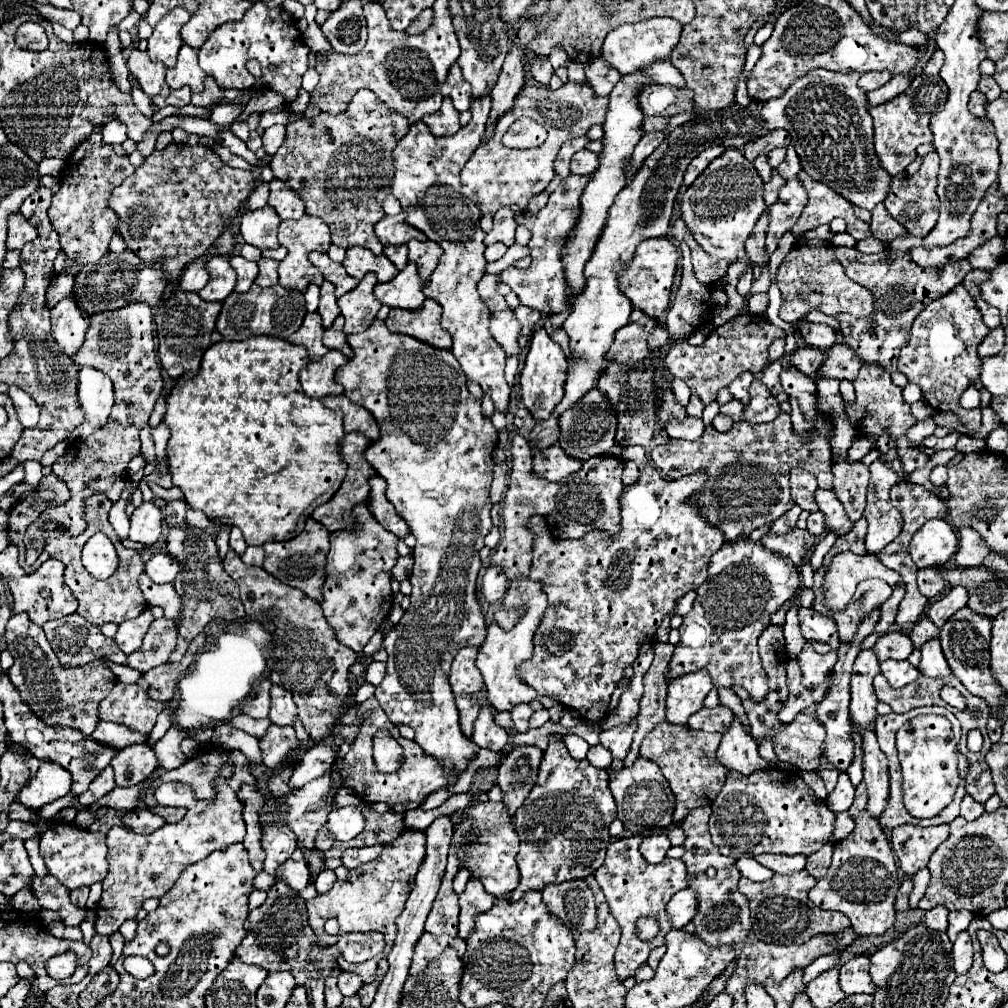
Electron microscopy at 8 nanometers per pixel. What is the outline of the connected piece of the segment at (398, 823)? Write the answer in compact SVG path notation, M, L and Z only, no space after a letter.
M362 801L358 805L358 809L365 817L365 828L362 831L362 836L357 836L354 839L354 847L363 847L366 845L366 838L370 838L370 844L367 846L373 846L372 844L388 844L392 842L394 838L398 838L404 828L402 828L402 814L394 814L392 810L388 810L384 814L378 814L370 805Z

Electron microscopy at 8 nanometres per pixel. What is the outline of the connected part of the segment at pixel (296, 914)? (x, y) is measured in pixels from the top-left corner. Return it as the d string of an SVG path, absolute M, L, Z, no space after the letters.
M278 880L270 890L268 898L262 906L250 910L246 922L246 938L236 948L236 956L246 964L258 964L268 972L288 970L294 974L298 986L306 986L312 978L324 980L330 970L336 966L336 956L342 952L340 944L330 948L320 948L316 944L314 930L308 924L306 900L300 898L294 888L290 888L284 880Z

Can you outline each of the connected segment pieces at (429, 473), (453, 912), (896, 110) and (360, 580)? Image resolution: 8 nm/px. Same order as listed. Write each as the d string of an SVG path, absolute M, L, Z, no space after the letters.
M378 318L364 332L350 334L348 344L354 350L354 358L338 368L336 380L344 386L346 398L364 406L376 418L380 438L364 450L364 458L386 480L388 500L396 506L396 512L408 522L416 536L412 552L414 570L410 576L410 608L404 612L400 624L390 628L384 638L388 668L374 696L390 720L400 720L398 724L408 724L416 730L418 746L438 760L448 776L446 790L450 790L478 754L478 746L458 724L458 710L448 684L448 672L454 654L462 646L482 646L486 638L484 616L476 600L476 576L482 568L478 552L484 546L484 536L492 528L492 504L488 492L494 468L492 452L498 444L498 432L492 422L482 416L480 402L468 392L466 374L460 370L460 364L450 350L434 348L414 336L392 334Z
M452 850L452 854L448 856L448 866L442 878L440 892L426 920L426 932L430 934L458 936L458 894L452 888L456 872L458 872L458 854Z
M920 74L916 76L906 92L892 98L890 102L884 102L880 106L872 106L868 112L874 118L874 148L876 156L882 164L882 168L896 176L906 170L906 166L916 158L916 148L920 144L932 142L930 136L930 118L942 110L942 104L946 104L948 88L940 80L940 76L928 76Z
M356 504L352 508L352 518L354 524L350 528L332 532L332 548L326 556L322 610L338 642L354 652L362 652L394 604L394 594L390 590L390 568L396 564L398 556L392 552L374 550L396 550L400 538L382 528L364 504Z

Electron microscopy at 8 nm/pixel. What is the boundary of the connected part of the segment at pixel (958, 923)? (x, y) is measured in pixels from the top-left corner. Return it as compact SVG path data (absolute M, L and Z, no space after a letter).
M954 910L954 912L948 914L948 920L950 920L948 936L950 936L952 942L956 940L958 932L962 932L962 930L968 928L968 924L970 924L972 918L974 918L974 914L972 912L966 912L966 910Z

